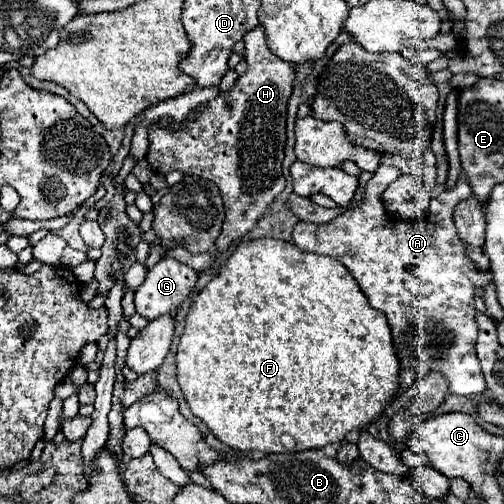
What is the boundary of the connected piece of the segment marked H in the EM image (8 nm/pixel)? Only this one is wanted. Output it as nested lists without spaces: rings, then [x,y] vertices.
[[[259,26],[245,34],[245,62],[247,72],[237,78],[231,90],[207,102],[201,112],[191,112],[177,128],[173,128],[173,124],[149,124],[149,148],[145,158],[155,174],[165,176],[173,170],[181,170],[183,174],[201,176],[219,186],[227,218],[217,238],[217,254],[227,252],[233,242],[251,232],[269,204],[285,188],[281,162],[287,140],[287,102],[293,92],[295,70],[291,64],[283,64],[271,54]]]

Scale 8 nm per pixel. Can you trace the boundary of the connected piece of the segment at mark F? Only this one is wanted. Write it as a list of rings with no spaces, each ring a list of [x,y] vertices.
[[[259,238],[251,242],[241,242],[221,272],[193,298],[191,310],[185,320],[185,330],[179,340],[177,350],[177,380],[189,402],[191,412],[201,418],[207,428],[221,440],[225,446],[241,452],[263,452],[263,454],[277,454],[285,452],[301,452],[323,448],[327,444],[343,442],[351,430],[359,430],[365,424],[371,424],[379,418],[385,408],[399,396],[399,358],[393,348],[391,328],[387,318],[381,312],[375,312],[361,288],[355,284],[355,278],[343,268],[337,260],[331,260],[321,254],[301,252],[295,244],[273,240],[273,238]]]

